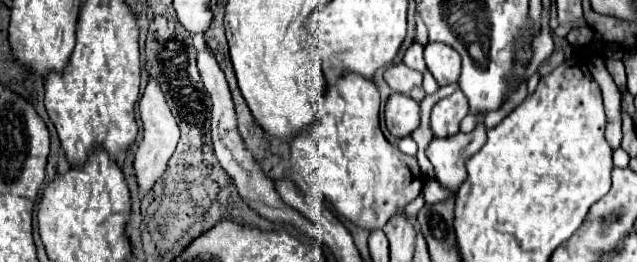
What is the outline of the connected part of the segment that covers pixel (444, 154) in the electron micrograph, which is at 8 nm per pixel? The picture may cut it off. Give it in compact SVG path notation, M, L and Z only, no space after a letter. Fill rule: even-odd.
M477 117L477 127L473 133L457 133L455 137L433 137L427 147L427 157L435 167L435 177L441 185L457 191L465 181L465 163L471 159L485 143L483 117Z

